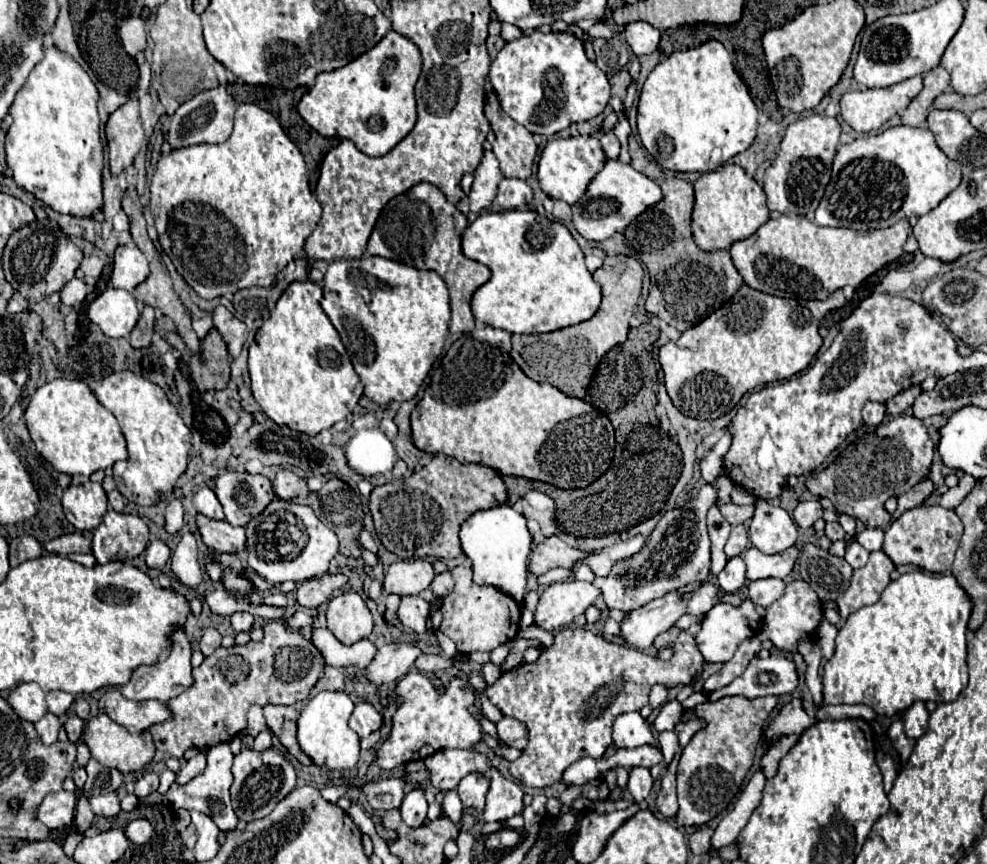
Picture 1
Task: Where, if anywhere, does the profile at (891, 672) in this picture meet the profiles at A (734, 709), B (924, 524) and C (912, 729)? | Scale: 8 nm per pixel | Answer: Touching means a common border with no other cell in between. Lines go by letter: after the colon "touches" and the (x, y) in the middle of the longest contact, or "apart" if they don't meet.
A: apart
B: touches (930, 573)
C: touches (913, 703)

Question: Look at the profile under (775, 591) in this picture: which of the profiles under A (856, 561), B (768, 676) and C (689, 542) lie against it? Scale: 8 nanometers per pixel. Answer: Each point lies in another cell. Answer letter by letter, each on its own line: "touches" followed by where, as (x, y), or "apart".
A: apart
B: apart
C: apart

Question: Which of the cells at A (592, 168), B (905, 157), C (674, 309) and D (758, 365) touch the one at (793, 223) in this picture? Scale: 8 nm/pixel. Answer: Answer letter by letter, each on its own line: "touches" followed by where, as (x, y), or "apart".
A: apart
B: touches (859, 229)
C: touches (739, 273)
D: touches (808, 299)

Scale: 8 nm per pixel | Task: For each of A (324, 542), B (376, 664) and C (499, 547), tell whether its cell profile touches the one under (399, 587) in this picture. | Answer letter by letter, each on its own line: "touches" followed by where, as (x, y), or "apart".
A: apart
B: apart
C: apart

